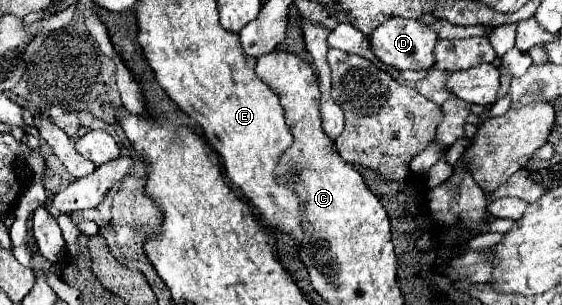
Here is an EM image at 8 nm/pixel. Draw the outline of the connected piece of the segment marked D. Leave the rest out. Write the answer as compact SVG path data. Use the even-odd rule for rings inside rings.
M389 18L383 24L379 24L375 32L369 36L371 52L383 64L395 66L397 70L429 70L435 64L433 58L435 42L437 42L437 34L427 24L411 18Z

